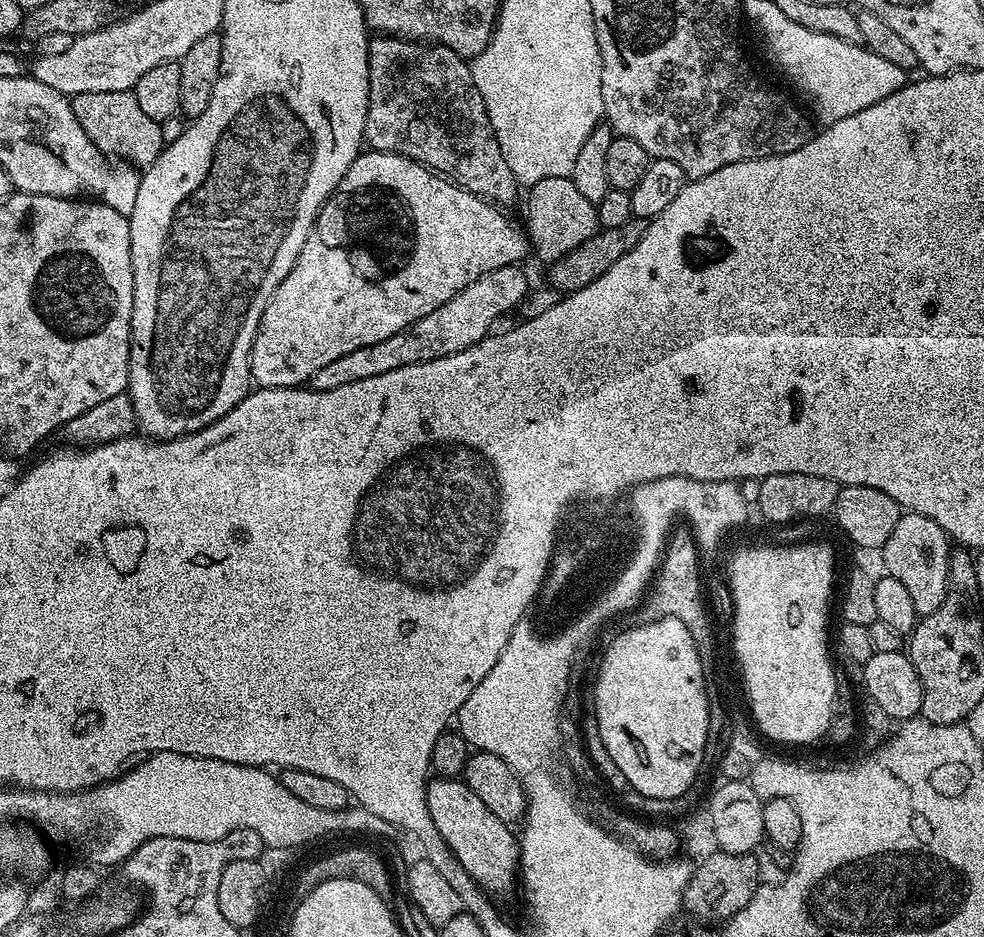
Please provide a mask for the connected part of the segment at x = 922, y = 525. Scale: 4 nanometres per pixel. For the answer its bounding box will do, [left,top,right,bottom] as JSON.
[882,511,950,618]

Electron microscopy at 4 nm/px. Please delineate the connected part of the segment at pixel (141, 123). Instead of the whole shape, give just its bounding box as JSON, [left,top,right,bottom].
[71,90,166,166]

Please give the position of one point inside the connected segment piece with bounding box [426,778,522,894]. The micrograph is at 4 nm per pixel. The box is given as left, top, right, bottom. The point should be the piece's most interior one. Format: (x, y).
(485, 846)

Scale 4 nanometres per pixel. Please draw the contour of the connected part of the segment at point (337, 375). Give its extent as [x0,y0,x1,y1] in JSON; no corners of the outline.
[311,264,530,392]

